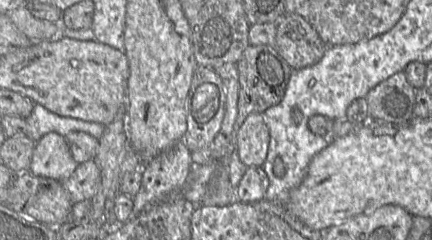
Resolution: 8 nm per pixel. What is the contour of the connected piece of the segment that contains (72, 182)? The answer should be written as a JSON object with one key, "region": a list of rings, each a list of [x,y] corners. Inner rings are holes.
{"region":[[[94,160],[78,165],[73,174],[60,181],[67,190],[72,203],[91,200],[97,193],[101,181],[101,173]]]}

